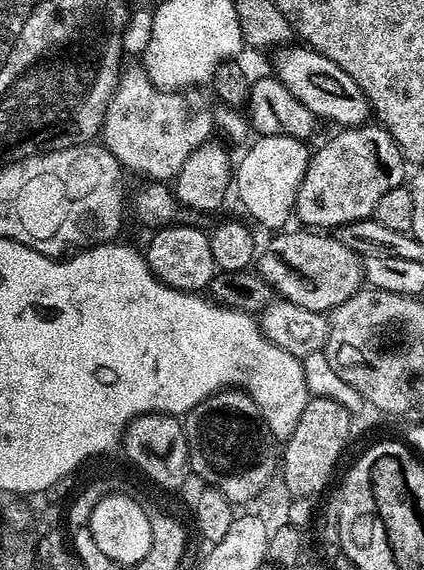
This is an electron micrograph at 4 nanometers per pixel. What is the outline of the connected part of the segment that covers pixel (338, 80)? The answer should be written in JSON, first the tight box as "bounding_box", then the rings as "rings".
{"bounding_box":[272,46,371,126],"rings":[[[285,46],[276,53],[277,61],[274,62],[272,71],[275,73],[279,82],[307,106],[307,110],[313,112],[314,117],[330,120],[336,126],[360,126],[370,119],[371,105],[369,100],[363,94],[363,90],[331,58],[323,54],[314,52],[308,46],[293,48],[294,46]]]}

